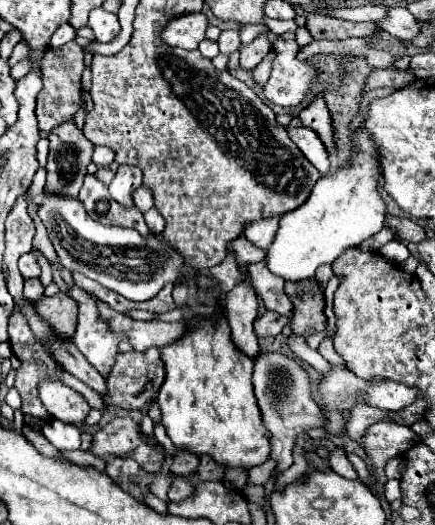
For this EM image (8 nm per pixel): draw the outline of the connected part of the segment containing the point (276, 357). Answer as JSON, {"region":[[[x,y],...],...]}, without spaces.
{"region":[[[278,351],[260,353],[256,357],[252,385],[254,385],[254,395],[258,399],[264,427],[270,431],[270,459],[276,461],[274,473],[264,485],[266,491],[270,493],[270,489],[274,489],[276,485],[278,475],[292,465],[292,449],[296,445],[296,437],[302,433],[308,433],[312,427],[322,427],[324,419],[322,419],[322,409],[314,401],[312,381],[306,369],[284,353],[278,353]]]}

